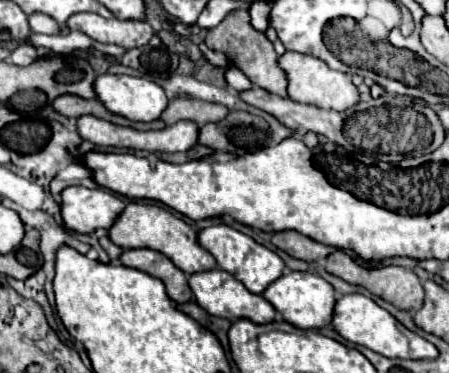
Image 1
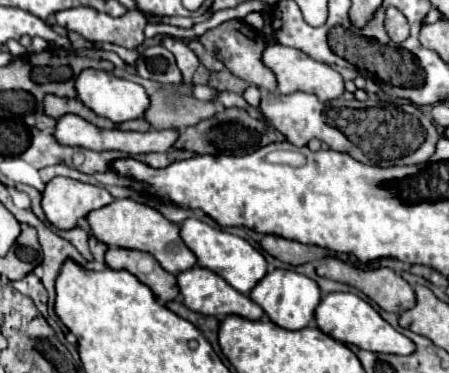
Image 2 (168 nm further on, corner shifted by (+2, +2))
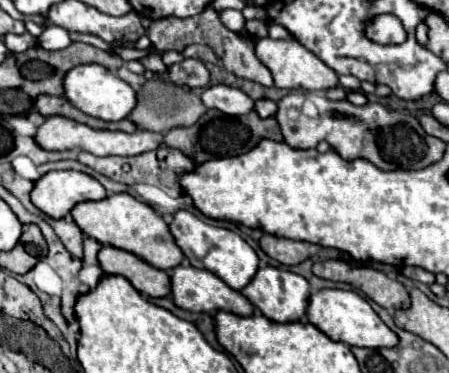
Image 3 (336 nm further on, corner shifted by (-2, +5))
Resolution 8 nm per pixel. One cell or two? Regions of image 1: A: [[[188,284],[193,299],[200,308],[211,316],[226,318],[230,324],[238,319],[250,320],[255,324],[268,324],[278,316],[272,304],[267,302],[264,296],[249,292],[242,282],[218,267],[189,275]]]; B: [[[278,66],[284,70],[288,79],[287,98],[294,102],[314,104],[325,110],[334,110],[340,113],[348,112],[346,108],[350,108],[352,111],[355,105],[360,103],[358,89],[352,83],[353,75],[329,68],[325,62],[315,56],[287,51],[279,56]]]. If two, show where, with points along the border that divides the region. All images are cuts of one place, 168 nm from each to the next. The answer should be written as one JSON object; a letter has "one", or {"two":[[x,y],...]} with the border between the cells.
{"A":"one","B":"one"}

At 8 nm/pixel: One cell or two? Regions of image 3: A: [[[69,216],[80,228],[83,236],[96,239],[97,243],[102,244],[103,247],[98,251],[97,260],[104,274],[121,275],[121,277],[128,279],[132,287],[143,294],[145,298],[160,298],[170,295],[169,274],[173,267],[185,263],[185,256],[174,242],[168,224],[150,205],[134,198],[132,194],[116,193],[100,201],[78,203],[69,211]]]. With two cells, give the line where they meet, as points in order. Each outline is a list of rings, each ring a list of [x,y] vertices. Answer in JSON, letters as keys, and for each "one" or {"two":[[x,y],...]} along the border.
{"A":{"two":[[103,246],[110,244],[132,252],[150,265],[169,273]]}}

